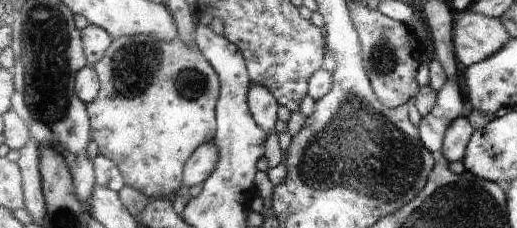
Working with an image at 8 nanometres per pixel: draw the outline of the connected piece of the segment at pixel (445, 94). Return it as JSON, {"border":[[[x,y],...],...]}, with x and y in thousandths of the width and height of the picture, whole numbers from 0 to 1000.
{"border":[[[884,333],[865,342],[845,395],[845,443],[832,500],[812,526],[810,579],[818,632],[836,667],[855,649],[861,579],[872,535],[894,500],[897,439]]]}

